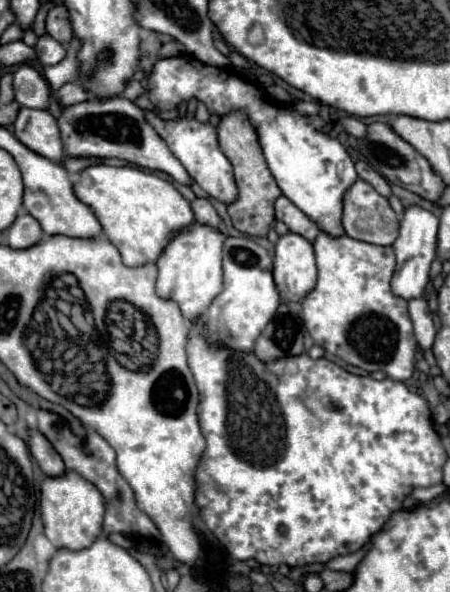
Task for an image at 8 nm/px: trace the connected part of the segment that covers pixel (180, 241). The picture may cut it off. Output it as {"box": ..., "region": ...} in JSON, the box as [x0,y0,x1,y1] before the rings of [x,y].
{"box":[156,223,226,321],"region":[[[194,223],[190,229],[180,231],[164,249],[162,257],[158,259],[158,283],[156,293],[166,299],[174,301],[182,315],[188,321],[196,321],[214,301],[214,297],[222,291],[222,245],[226,235],[208,227]]]}

